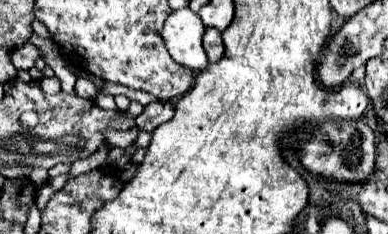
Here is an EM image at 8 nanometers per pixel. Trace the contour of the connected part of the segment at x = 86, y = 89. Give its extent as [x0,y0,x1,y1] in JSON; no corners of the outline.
[75,78,97,100]

